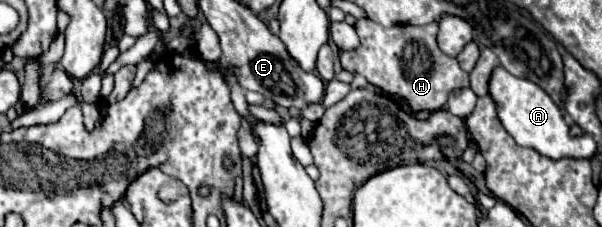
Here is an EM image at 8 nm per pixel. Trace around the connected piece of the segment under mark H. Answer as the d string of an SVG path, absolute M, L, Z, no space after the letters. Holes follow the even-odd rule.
M362 18L358 20L356 30L360 36L360 48L354 52L342 52L342 68L352 74L362 74L372 86L380 88L382 94L398 100L410 114L418 114L422 110L442 110L450 92L470 86L470 78L466 72L462 72L458 60L446 56L438 48L436 22L426 26L384 28L368 18ZM408 46L414 48L414 64L404 60Z

